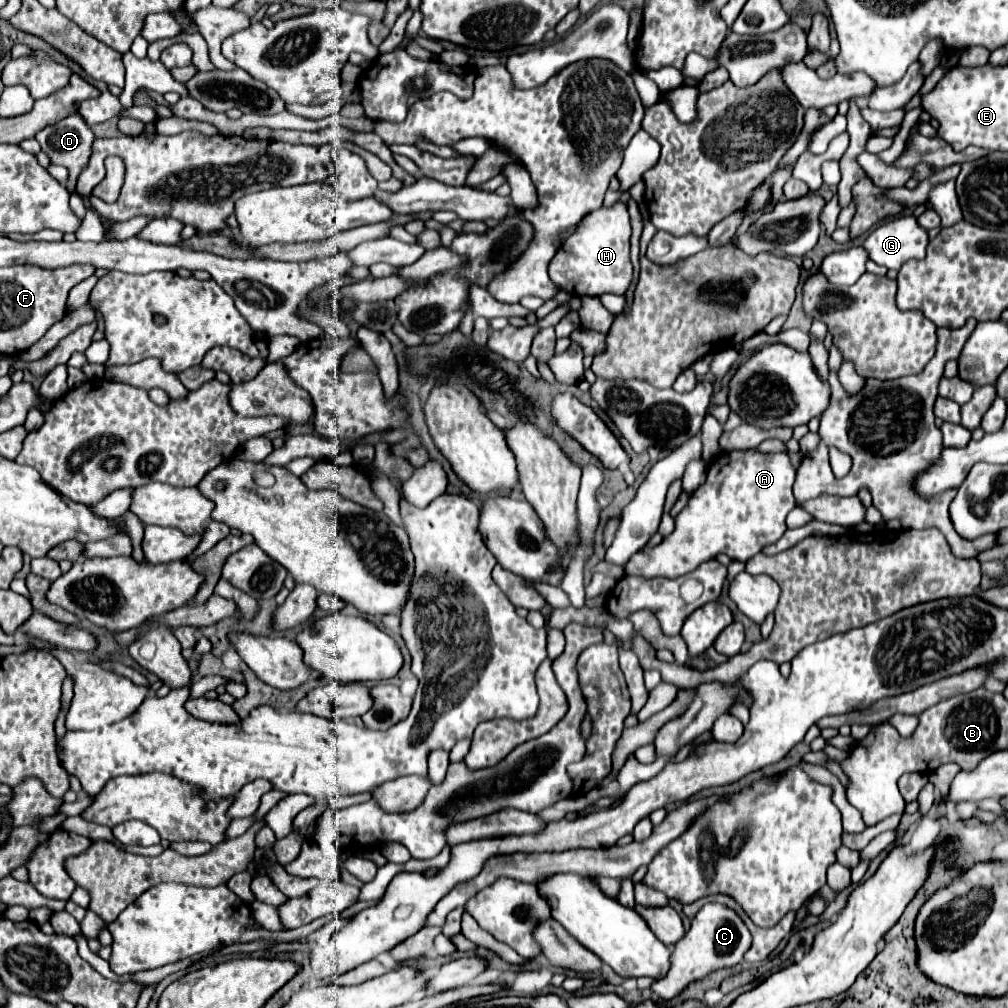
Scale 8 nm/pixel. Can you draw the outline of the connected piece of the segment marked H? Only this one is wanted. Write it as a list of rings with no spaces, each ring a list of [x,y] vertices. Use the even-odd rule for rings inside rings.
[[[615,202],[611,208],[601,206],[599,210],[585,216],[579,228],[567,242],[557,250],[549,264],[551,280],[565,292],[575,296],[601,296],[605,292],[623,296],[631,284],[633,266],[629,260],[629,212],[623,202]]]

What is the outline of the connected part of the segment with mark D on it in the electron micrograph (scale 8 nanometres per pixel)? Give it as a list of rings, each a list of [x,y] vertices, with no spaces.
[[[69,114],[63,120],[45,126],[35,134],[35,138],[41,144],[41,150],[49,156],[51,164],[59,164],[69,170],[69,178],[63,186],[69,194],[75,194],[77,178],[87,166],[95,142],[95,134],[81,114]]]

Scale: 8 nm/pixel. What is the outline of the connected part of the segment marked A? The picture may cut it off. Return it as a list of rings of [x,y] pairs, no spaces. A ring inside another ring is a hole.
[[[733,450],[725,452],[723,456],[717,456],[713,466],[719,466],[719,474],[709,474],[705,484],[699,486],[685,508],[675,518],[675,530],[663,538],[663,542],[655,548],[643,548],[631,560],[625,564],[625,574],[655,578],[677,578],[691,570],[695,570],[699,564],[713,560],[717,554],[727,554],[731,560],[747,562],[751,556],[761,552],[763,546],[773,544],[783,536],[787,530],[785,516],[789,510],[795,508],[793,498],[793,482],[795,482],[795,470],[789,462],[787,454],[763,454],[759,450]]]

